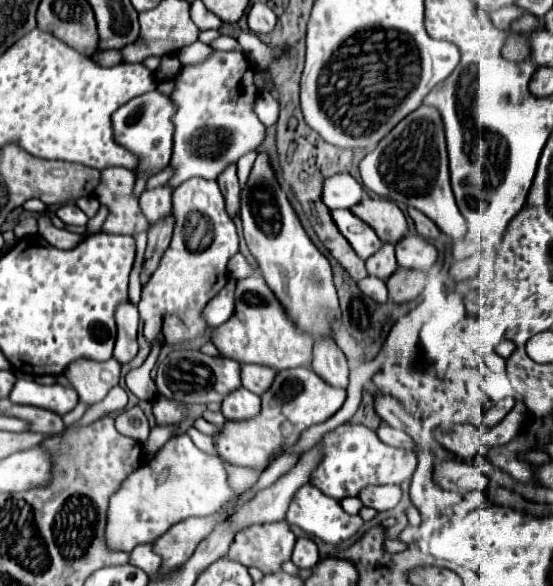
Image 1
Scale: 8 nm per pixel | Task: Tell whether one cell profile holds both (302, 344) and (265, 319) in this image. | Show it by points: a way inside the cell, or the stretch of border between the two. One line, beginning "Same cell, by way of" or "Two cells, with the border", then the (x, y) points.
Same cell, by way of (287, 327)

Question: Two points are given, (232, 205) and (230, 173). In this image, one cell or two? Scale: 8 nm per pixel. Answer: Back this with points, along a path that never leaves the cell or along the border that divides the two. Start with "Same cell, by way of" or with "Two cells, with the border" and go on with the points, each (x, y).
Same cell, by way of (231, 189)

